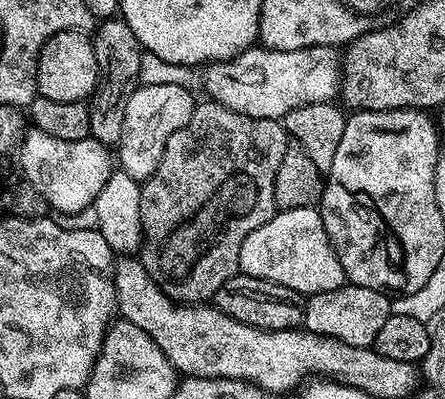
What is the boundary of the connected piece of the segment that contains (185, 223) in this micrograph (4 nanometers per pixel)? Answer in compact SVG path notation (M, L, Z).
M204 100L197 104L190 120L170 140L166 140L166 148L162 152L162 160L158 160L158 168L150 177L144 179L140 187L140 232L142 241L138 251L140 262L146 268L148 275L160 285L166 297L176 304L204 304L215 299L218 288L226 284L233 276L240 273L240 253L242 252L242 240L254 232L254 228L262 228L266 220L270 220L278 213L278 207L274 200L274 176L278 172L278 164L282 164L282 156L286 156L290 145L287 130L283 121L274 118L255 118L254 116L242 116L230 108L211 100Z

